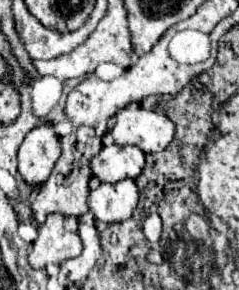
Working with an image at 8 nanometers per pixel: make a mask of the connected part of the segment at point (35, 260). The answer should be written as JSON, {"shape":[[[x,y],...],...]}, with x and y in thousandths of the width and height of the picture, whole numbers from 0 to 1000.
{"shape":[[[201,741],[192,769],[167,783],[159,824],[134,838],[117,907],[142,928],[192,928],[201,914],[251,914],[276,893],[326,886],[335,866],[335,817],[268,790],[268,748]]]}

